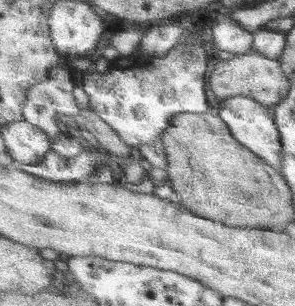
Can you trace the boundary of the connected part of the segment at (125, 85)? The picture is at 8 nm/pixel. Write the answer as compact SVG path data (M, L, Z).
M180 44L167 56L154 56L154 60L146 64L137 63L121 70L116 68L102 75L96 72L84 80L84 90L90 97L91 109L110 123L128 144L137 147L144 143L157 144L166 133L166 129L172 126L176 115L210 112L210 100L206 94L206 76L211 63L212 57L208 56L203 45Z

